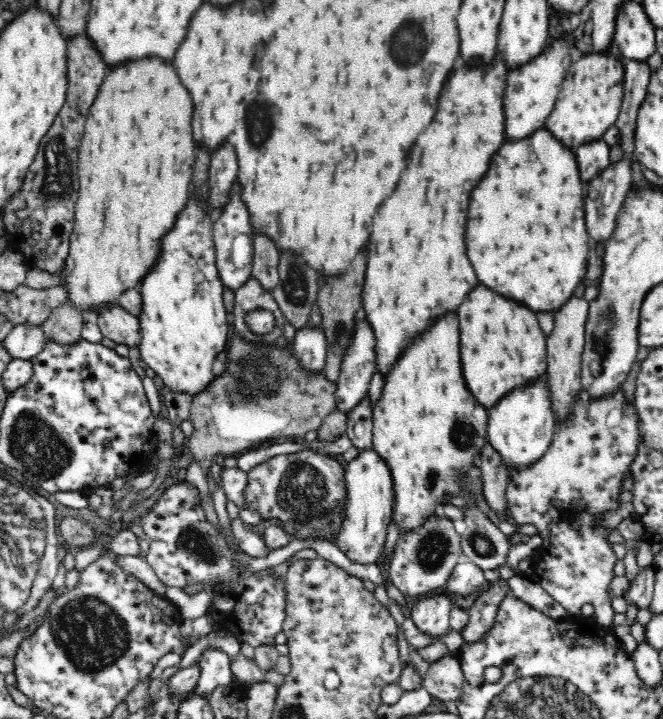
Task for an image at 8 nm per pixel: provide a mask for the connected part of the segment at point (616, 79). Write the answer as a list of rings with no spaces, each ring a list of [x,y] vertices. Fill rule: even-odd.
[[[609,50],[583,54],[570,65],[555,108],[546,120],[546,128],[572,150],[581,144],[600,139],[616,122],[621,109],[624,67],[623,58],[618,59]]]

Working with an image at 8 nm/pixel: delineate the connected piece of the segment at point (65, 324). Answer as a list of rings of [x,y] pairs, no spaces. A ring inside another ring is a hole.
[[[67,301],[66,304],[54,308],[50,318],[41,327],[47,340],[71,345],[82,339],[80,331],[85,322],[81,311]]]

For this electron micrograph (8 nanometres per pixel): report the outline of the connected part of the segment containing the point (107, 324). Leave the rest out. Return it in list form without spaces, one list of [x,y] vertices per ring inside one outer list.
[[[114,306],[102,310],[100,316],[95,320],[104,337],[113,340],[115,343],[132,346],[139,346],[141,339],[140,321],[124,308]]]

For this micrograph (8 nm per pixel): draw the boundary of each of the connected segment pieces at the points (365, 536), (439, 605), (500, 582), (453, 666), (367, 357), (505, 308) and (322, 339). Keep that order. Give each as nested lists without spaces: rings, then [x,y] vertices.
[[[368,447],[348,463],[344,481],[347,486],[343,524],[332,543],[354,562],[376,564],[386,542],[386,530],[393,521],[394,479],[390,467],[374,447]]]
[[[444,593],[430,594],[415,601],[411,606],[411,619],[420,631],[439,639],[449,630],[452,600]]]
[[[500,577],[478,594],[478,598],[467,610],[469,612],[468,624],[461,630],[464,642],[480,640],[495,621],[500,602],[511,592],[509,583]]]
[[[456,654],[448,655],[432,663],[423,678],[423,687],[442,703],[458,700],[464,686],[464,673]]]
[[[360,313],[355,329],[343,354],[337,382],[336,408],[348,414],[366,395],[376,369],[374,329]]]
[[[478,284],[458,308],[464,381],[474,399],[489,409],[506,393],[540,380],[547,369],[547,337],[532,310]]]
[[[306,325],[296,331],[293,340],[293,354],[306,367],[309,374],[324,373],[327,349],[328,339],[324,335],[322,326],[312,328]]]

